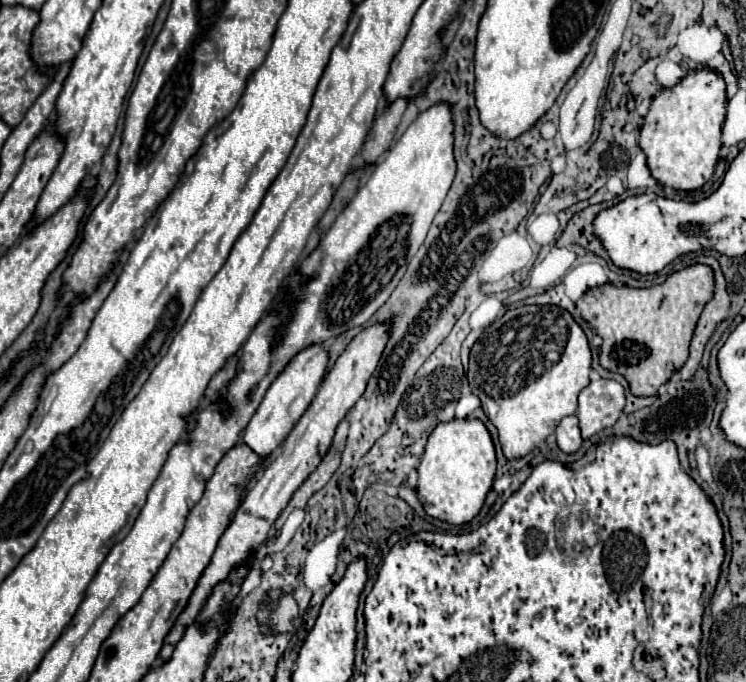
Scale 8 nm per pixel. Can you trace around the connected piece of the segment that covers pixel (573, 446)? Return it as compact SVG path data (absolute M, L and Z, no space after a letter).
M568 415L560 421L560 425L556 429L556 439L558 439L558 447L564 453L574 453L580 449L582 435L578 429L578 417L576 415Z

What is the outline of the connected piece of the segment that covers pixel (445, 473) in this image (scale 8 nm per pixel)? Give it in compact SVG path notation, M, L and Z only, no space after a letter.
M452 419L438 425L418 465L418 499L430 517L462 525L472 521L486 503L496 477L496 449L490 431L480 419Z

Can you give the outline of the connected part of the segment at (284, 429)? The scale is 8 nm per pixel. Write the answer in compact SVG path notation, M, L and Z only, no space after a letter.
M310 345L310 349L302 349L298 357L292 357L290 365L286 365L286 373L282 373L282 377L278 377L278 381L270 385L262 399L262 405L258 407L258 413L254 413L254 417L250 419L244 443L248 443L258 455L270 455L274 449L278 449L280 443L288 437L288 433L294 429L298 419L304 415L310 401L314 399L326 375L328 361L330 351L326 349L326 345Z

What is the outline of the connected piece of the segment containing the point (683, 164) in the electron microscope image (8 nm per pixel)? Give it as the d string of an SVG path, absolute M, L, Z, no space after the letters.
M700 67L690 71L678 85L662 89L644 117L640 147L648 157L652 177L676 191L698 191L710 181L720 161L722 125L728 111L726 83L720 73Z

